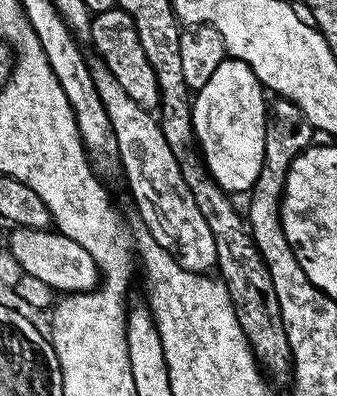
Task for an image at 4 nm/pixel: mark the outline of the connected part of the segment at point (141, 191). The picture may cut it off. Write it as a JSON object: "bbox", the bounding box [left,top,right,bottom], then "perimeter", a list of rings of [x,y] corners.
{"bbox":[90,61,216,274],"perimeter":[[[93,61],[90,69],[98,100],[102,100],[102,108],[106,108],[106,116],[110,116],[110,124],[118,140],[120,170],[128,181],[136,210],[148,229],[145,230],[147,237],[153,238],[182,268],[195,274],[208,274],[216,265],[214,236],[202,212],[198,212],[198,204],[194,204],[194,196],[182,176],[182,168],[174,152],[170,152],[166,136],[162,136],[157,115],[134,104],[104,62]]]}

